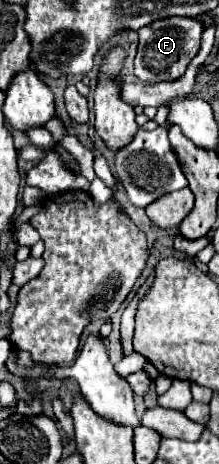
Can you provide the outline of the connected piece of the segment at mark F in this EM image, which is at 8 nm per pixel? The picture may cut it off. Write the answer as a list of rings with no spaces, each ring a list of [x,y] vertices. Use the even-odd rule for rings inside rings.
[[[171,17],[151,23],[139,31],[139,49],[135,57],[135,75],[143,83],[175,81],[183,77],[189,61],[199,51],[199,41],[203,33],[203,23],[191,17]]]

